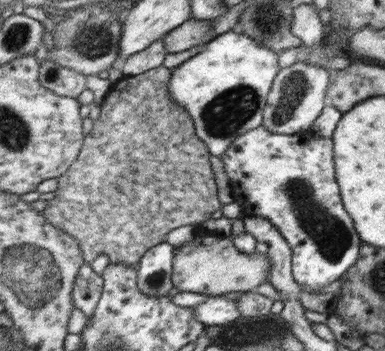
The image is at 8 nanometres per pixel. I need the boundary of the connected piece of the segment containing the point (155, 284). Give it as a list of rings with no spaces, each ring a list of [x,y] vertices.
[[[166,242],[154,245],[135,265],[137,287],[146,295],[168,295],[172,289],[170,265],[173,265],[172,247]]]

